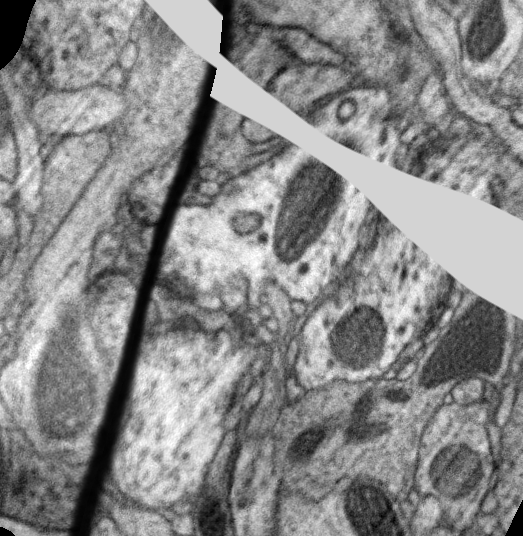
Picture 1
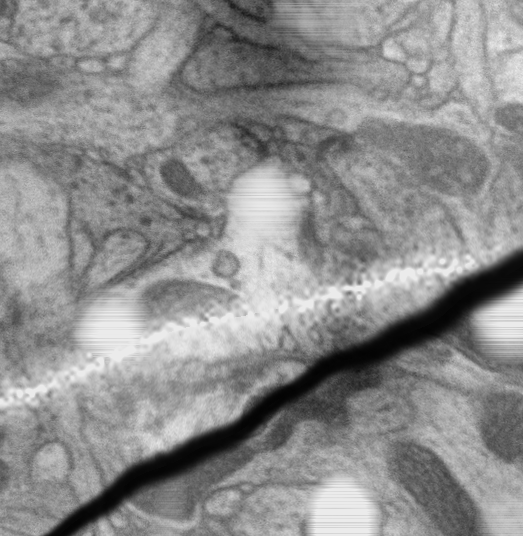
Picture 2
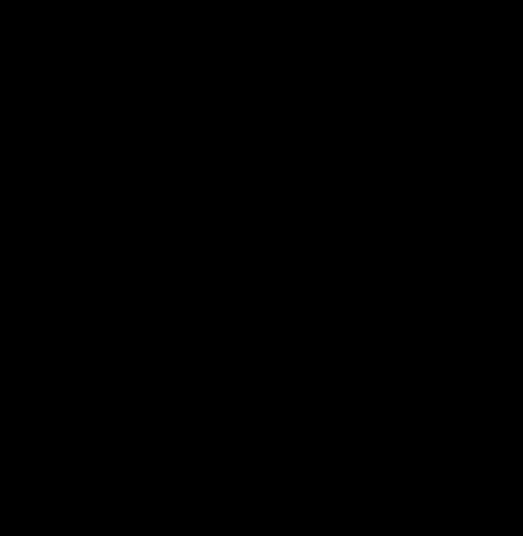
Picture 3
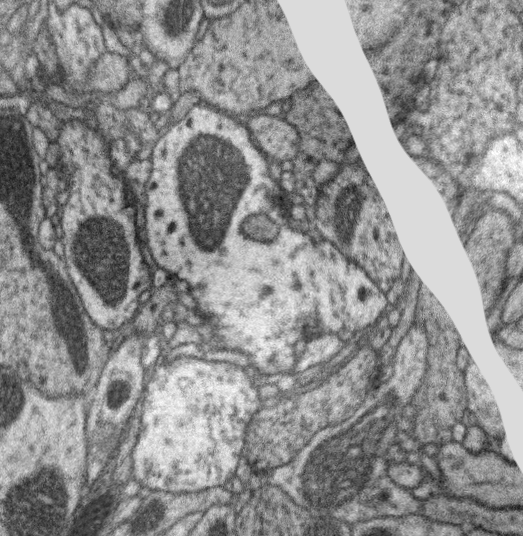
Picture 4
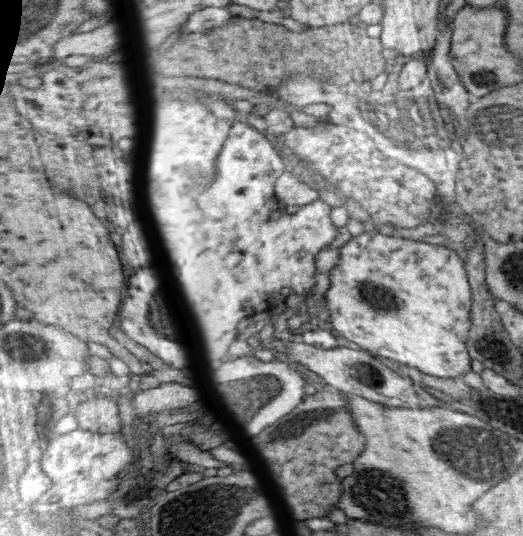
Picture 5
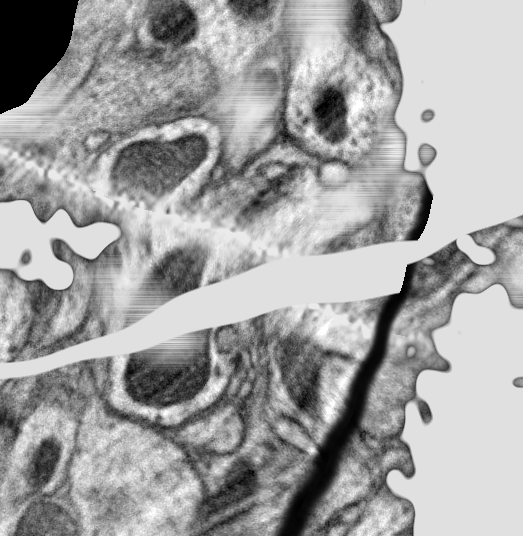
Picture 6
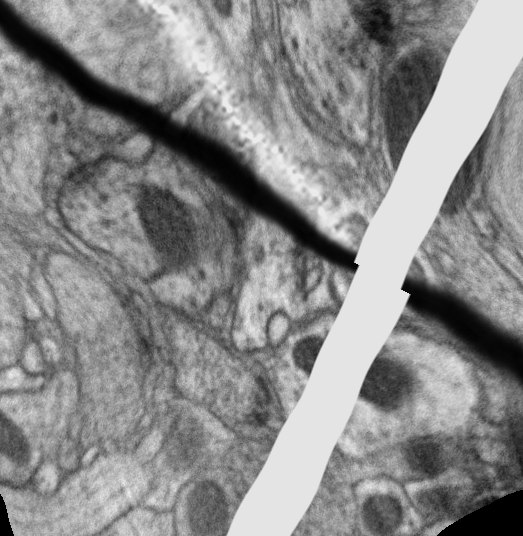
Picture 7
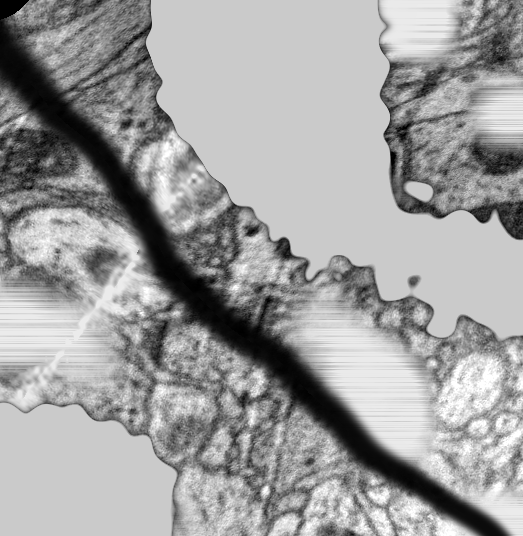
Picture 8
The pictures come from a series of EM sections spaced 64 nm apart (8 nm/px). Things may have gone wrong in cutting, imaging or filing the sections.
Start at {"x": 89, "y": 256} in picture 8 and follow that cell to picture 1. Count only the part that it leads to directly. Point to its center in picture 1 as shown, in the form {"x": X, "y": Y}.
{"x": 183, "y": 384}

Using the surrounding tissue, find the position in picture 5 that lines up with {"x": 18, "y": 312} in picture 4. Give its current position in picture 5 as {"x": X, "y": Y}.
{"x": 292, "y": 479}

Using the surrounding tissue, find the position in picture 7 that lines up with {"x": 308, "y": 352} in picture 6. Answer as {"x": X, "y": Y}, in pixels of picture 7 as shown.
{"x": 172, "y": 248}

